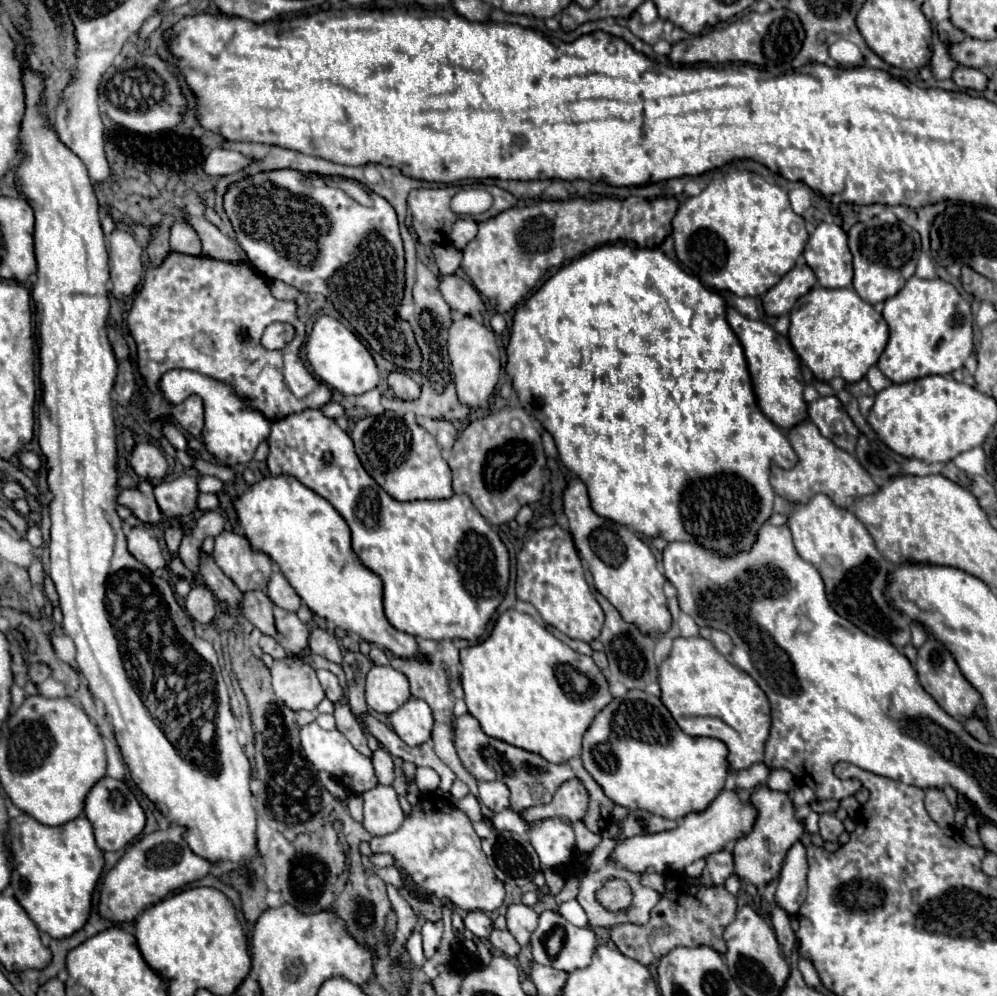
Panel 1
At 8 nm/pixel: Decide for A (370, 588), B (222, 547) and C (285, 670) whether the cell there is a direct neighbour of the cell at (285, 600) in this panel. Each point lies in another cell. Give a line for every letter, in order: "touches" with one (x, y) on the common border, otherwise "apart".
A: touches (289, 582)
B: touches (269, 577)
C: apart

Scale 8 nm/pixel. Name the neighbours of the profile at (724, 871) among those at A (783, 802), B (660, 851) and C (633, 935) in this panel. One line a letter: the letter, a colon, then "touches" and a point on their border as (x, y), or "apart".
A: touches (733, 863)
B: touches (715, 852)
C: touches (710, 885)

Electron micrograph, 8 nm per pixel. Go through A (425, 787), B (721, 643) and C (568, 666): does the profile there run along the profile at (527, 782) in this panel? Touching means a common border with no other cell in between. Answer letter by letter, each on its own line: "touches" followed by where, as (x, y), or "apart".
A: apart
B: apart
C: touches (516, 745)

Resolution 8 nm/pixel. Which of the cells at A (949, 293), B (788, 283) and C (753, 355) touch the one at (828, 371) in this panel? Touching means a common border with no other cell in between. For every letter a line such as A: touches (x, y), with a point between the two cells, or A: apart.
A: touches (888, 334)
B: touches (799, 298)
C: touches (794, 350)

